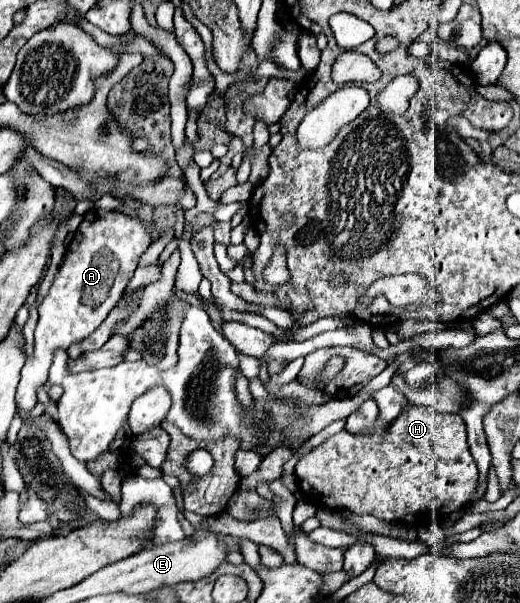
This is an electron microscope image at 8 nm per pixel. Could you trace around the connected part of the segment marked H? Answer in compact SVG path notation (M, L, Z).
M407 406L399 418L393 420L389 432L379 438L379 436L365 436L365 438L357 438L357 436L351 436L351 434L335 434L331 438L327 438L327 442L323 442L321 446L317 446L313 452L309 452L307 456L303 456L297 466L295 466L295 476L297 476L297 482L299 482L299 488L303 490L303 494L325 506L325 508L333 508L333 510L339 510L339 508L347 508L355 514L373 514L385 522L403 522L405 516L407 520L417 520L417 518L423 518L423 516L431 516L431 522L443 522L451 512L457 512L461 506L465 506L471 498L473 498L473 492L477 490L477 464L475 460L471 458L471 452L469 452L469 444L467 444L467 430L465 423L461 420L461 416L455 416L455 414L441 414L441 412L435 412L433 408L429 406Z

